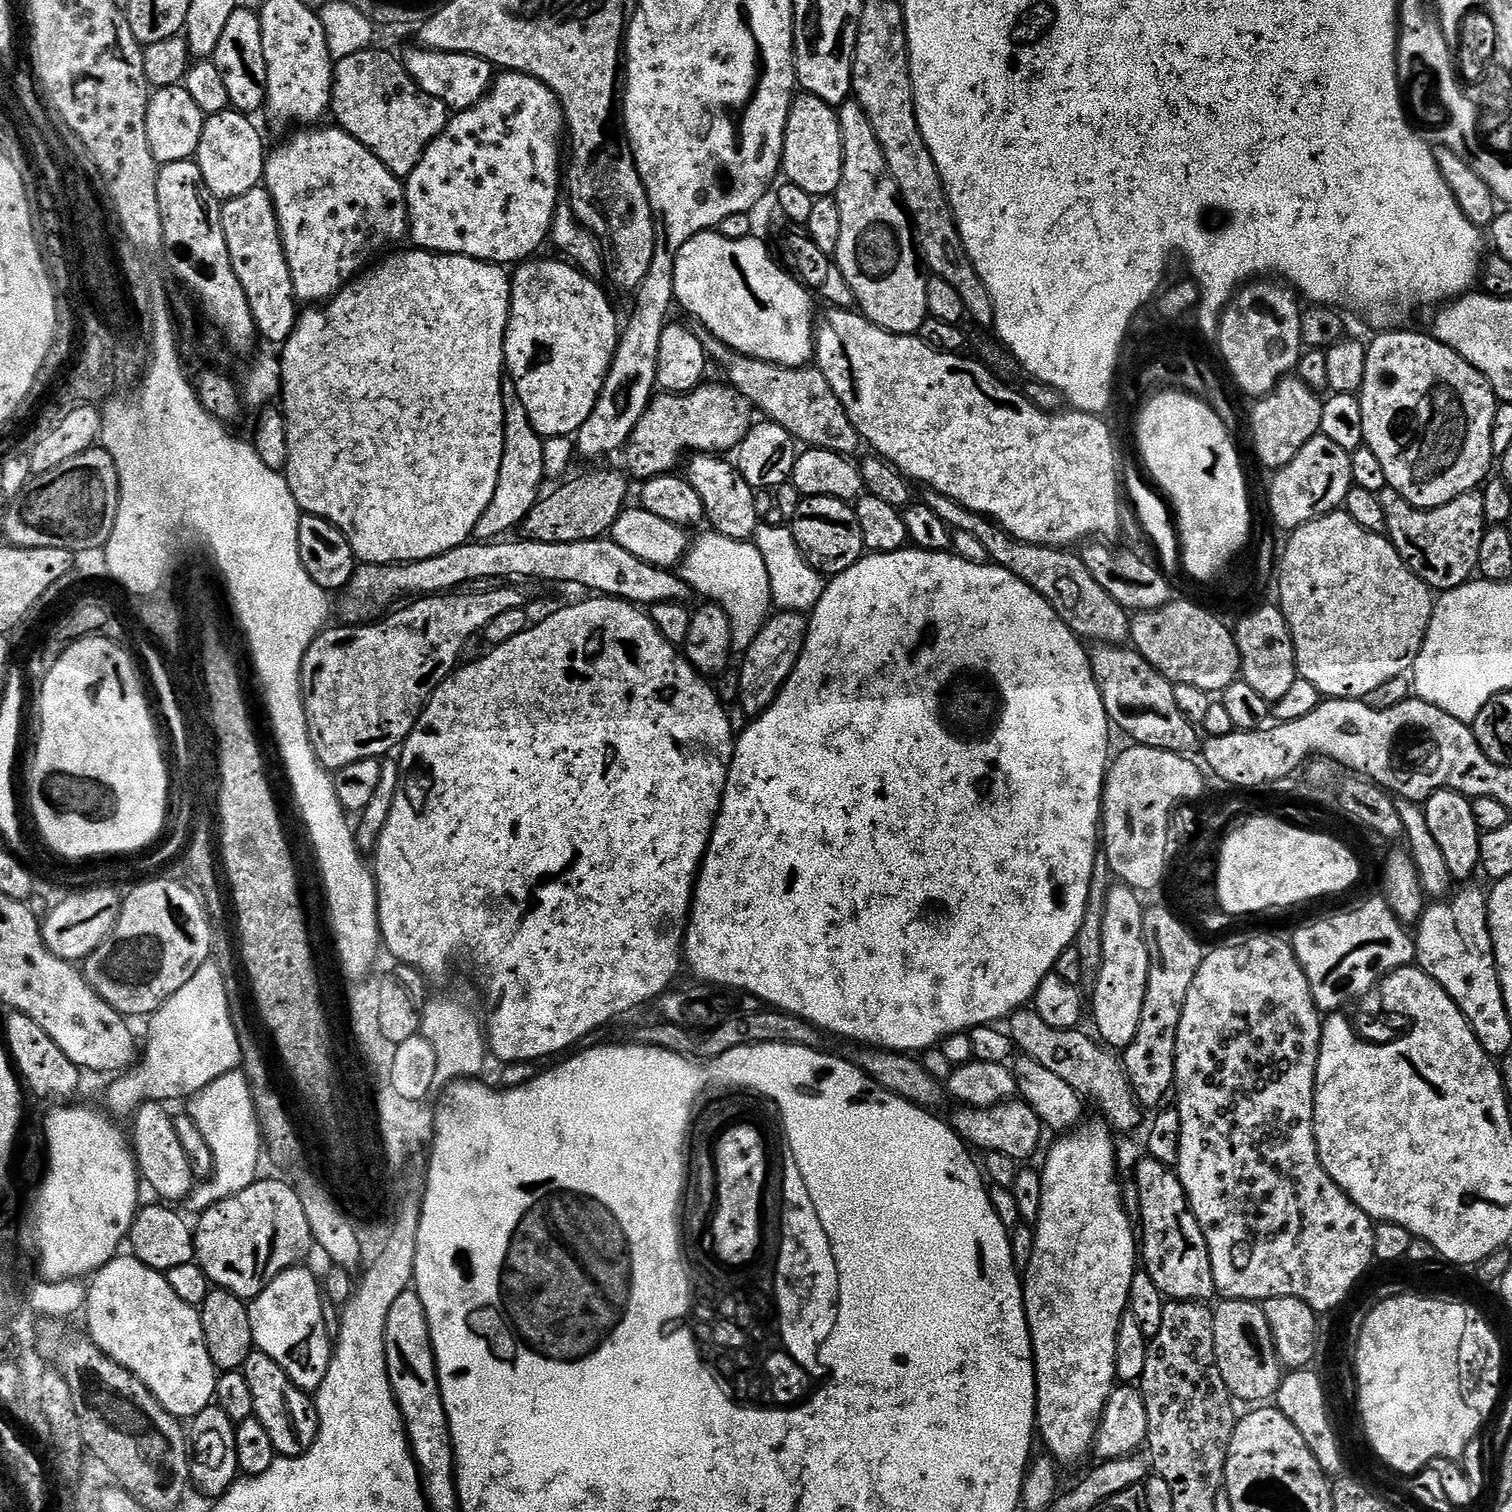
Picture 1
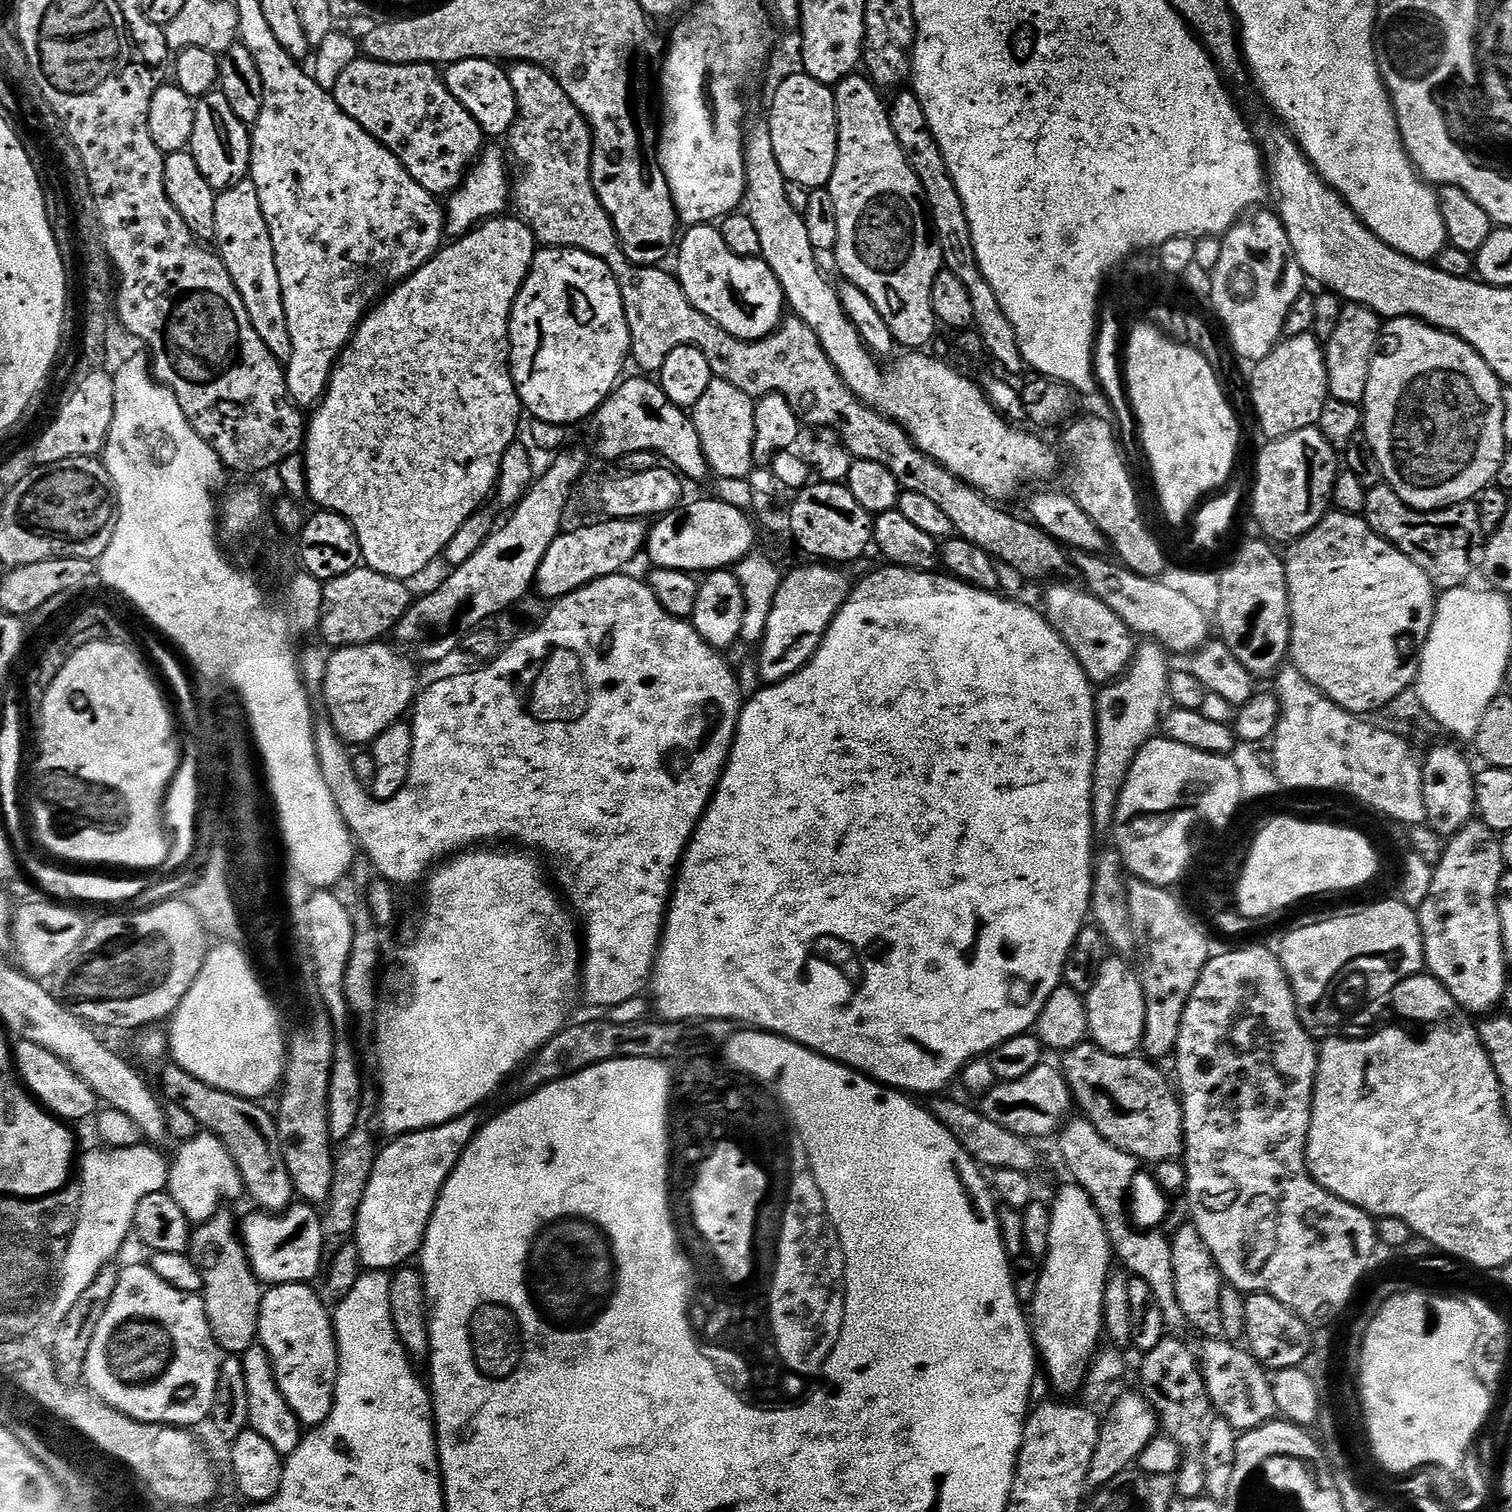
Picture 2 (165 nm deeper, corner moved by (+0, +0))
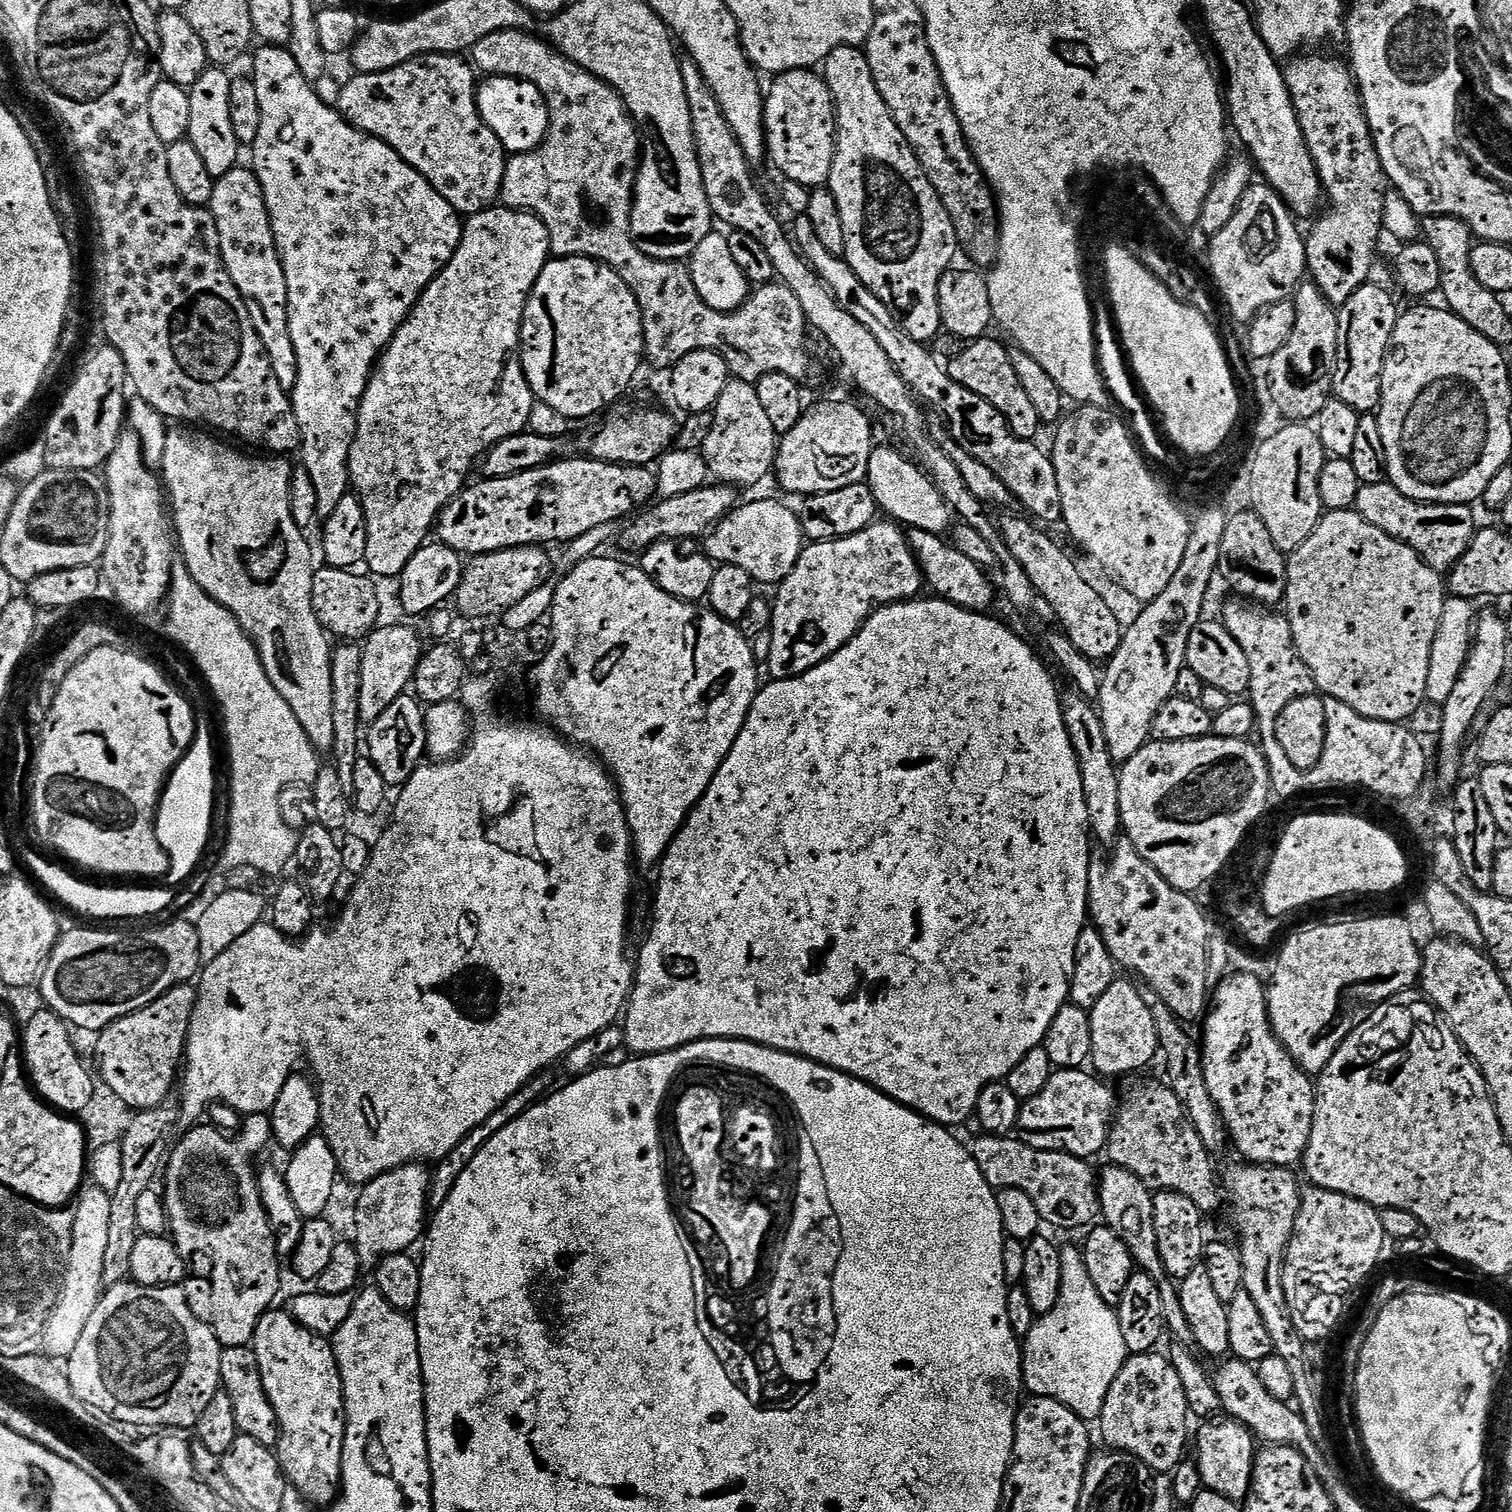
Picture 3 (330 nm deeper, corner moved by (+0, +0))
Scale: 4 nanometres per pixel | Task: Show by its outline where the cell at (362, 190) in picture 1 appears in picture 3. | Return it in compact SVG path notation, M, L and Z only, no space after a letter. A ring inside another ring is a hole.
M264 44L255 49L256 57L252 60L252 72L250 71L250 78L254 82L254 90L258 90L258 106L262 110L262 123L258 125L258 138L250 146L252 152L251 167L256 173L258 182L262 186L262 194L266 198L266 210L270 214L270 226L274 230L274 242L276 249L280 255L282 262L282 270L286 274L286 290L288 291L288 321L290 322L290 338L294 342L294 354L298 358L298 374L296 375L296 385L290 389L290 399L292 402L292 409L298 418L298 426L300 427L300 447L298 449L298 456L301 456L302 466L310 474L310 479L314 482L314 489L317 494L317 510L321 517L328 517L338 502L350 492L350 477L348 475L348 459L350 458L350 450L352 443L356 437L356 419L360 414L360 403L364 398L364 391L368 388L368 382L372 378L372 373L380 359L384 355L384 349L387 348L388 343L394 338L394 334L402 326L404 319L412 312L412 307L420 301L420 295L424 290L430 286L432 279L436 277L441 270L450 262L450 258L456 253L456 247L460 245L460 236L464 233L464 224L462 223L461 213L457 212L454 206L450 206L450 202L446 202L446 198L442 198L442 194L438 194L438 190L434 190L434 186L430 186L430 182L422 174L418 174L418 170L414 170L407 164L407 162L393 150L386 142L382 142L373 136L367 136L365 132L355 128L353 124L349 124L339 111L333 105L322 102L322 98L316 92L313 81L306 79L303 76L302 70L298 66L298 62L291 54L287 47L277 46L275 44Z

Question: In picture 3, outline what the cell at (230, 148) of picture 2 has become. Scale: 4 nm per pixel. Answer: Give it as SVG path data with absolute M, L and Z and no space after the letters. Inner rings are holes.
M220 66L209 67L207 72L194 82L188 93L190 98L190 126L187 139L191 140L194 150L202 154L202 162L206 162L206 170L210 170L213 178L219 178L231 168L237 167L242 145L234 134L234 122L230 122L230 86L233 77L227 76Z

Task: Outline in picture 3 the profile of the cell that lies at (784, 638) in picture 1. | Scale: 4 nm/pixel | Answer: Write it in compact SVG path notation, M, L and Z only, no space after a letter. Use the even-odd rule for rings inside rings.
M880 518L866 526L866 530L858 530L858 534L809 543L800 551L794 570L790 570L787 578L775 589L772 625L767 637L769 677L772 680L789 680L809 672L839 648L846 646L846 642L860 632L860 627L874 609L886 604L898 604L902 600L917 599L921 595L920 588L924 587L924 574L910 550L905 529L895 522Z

